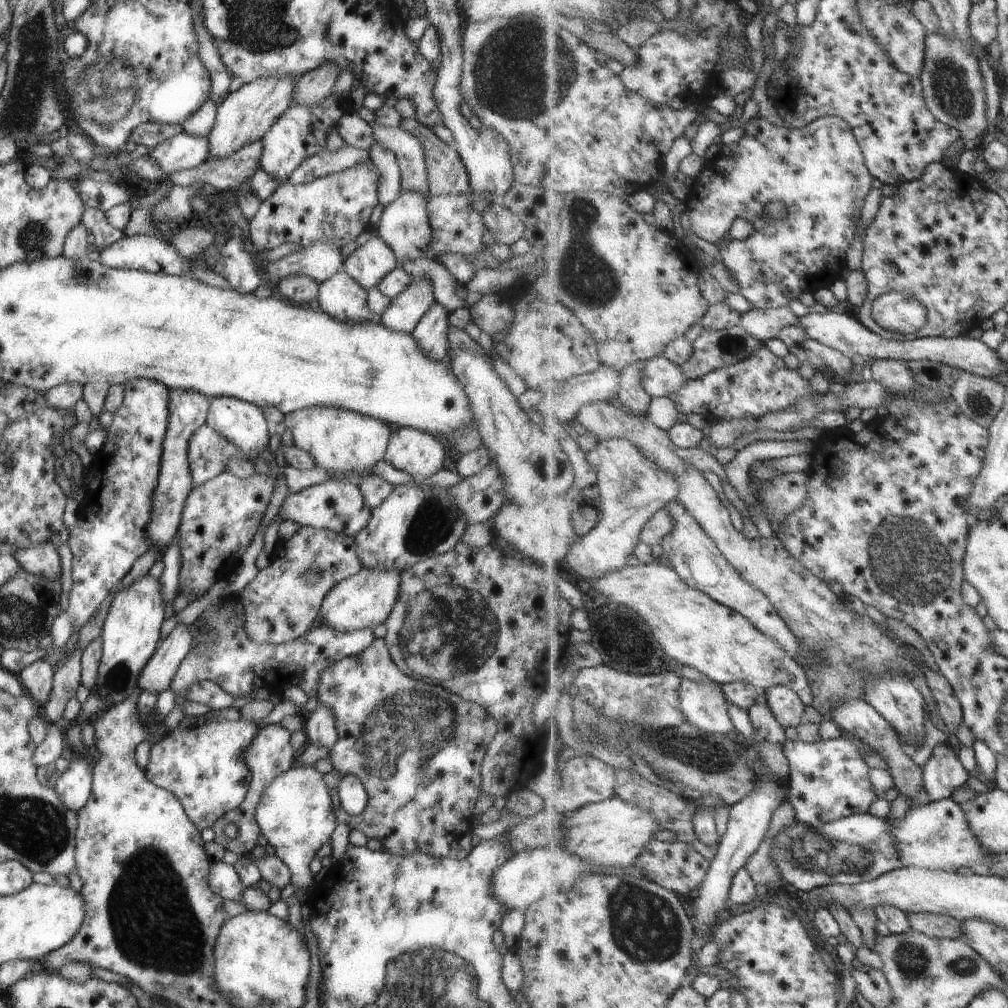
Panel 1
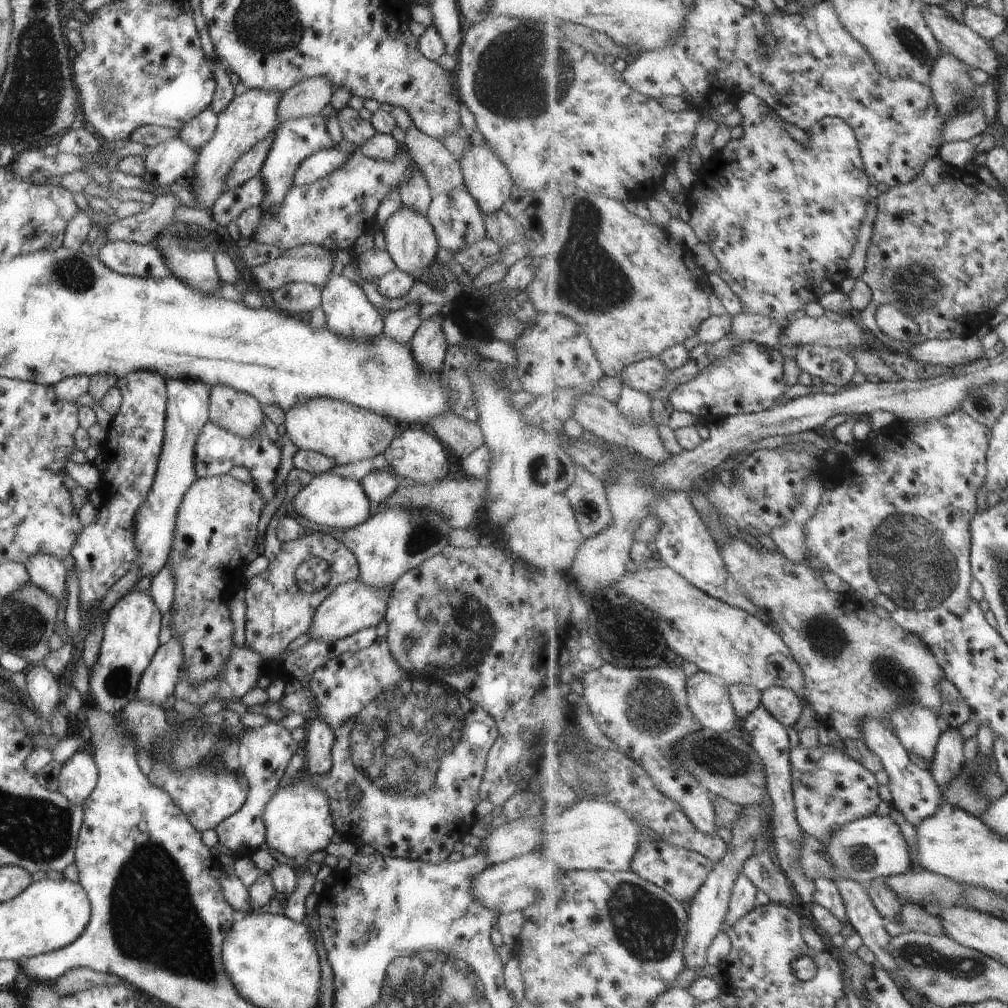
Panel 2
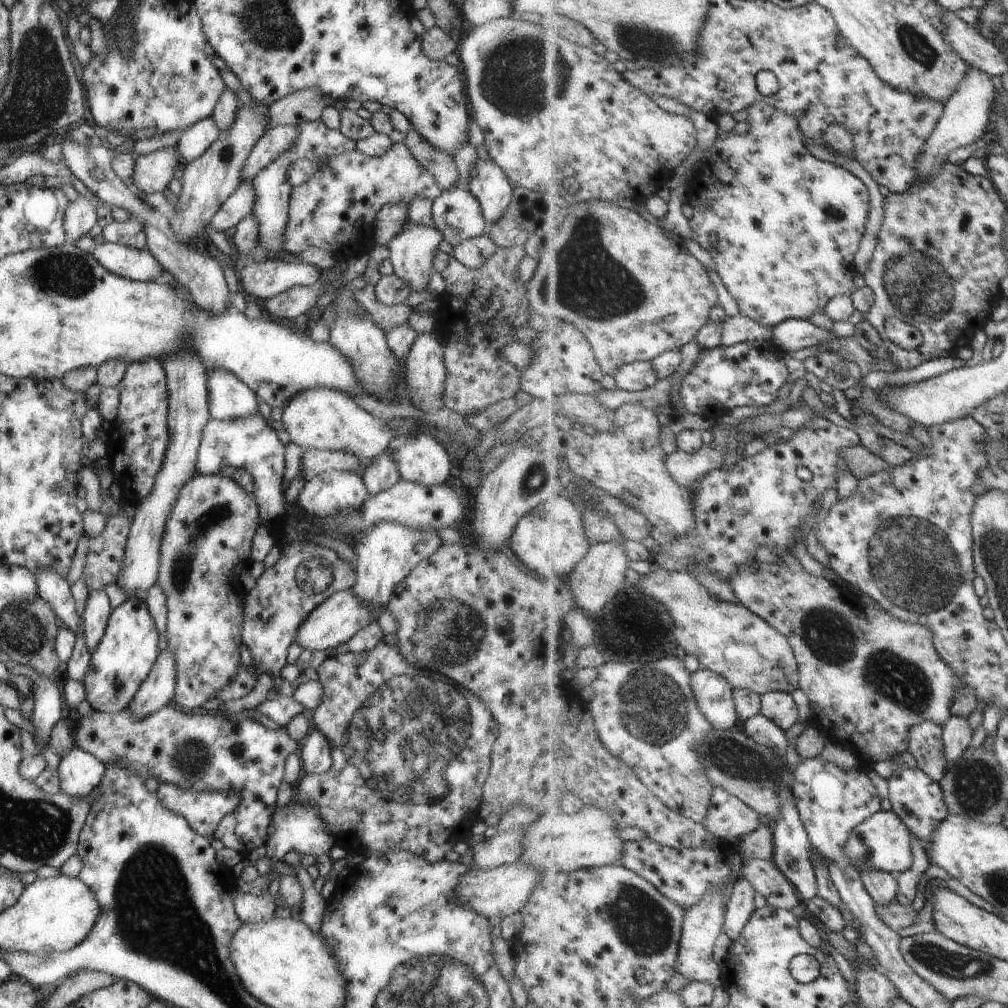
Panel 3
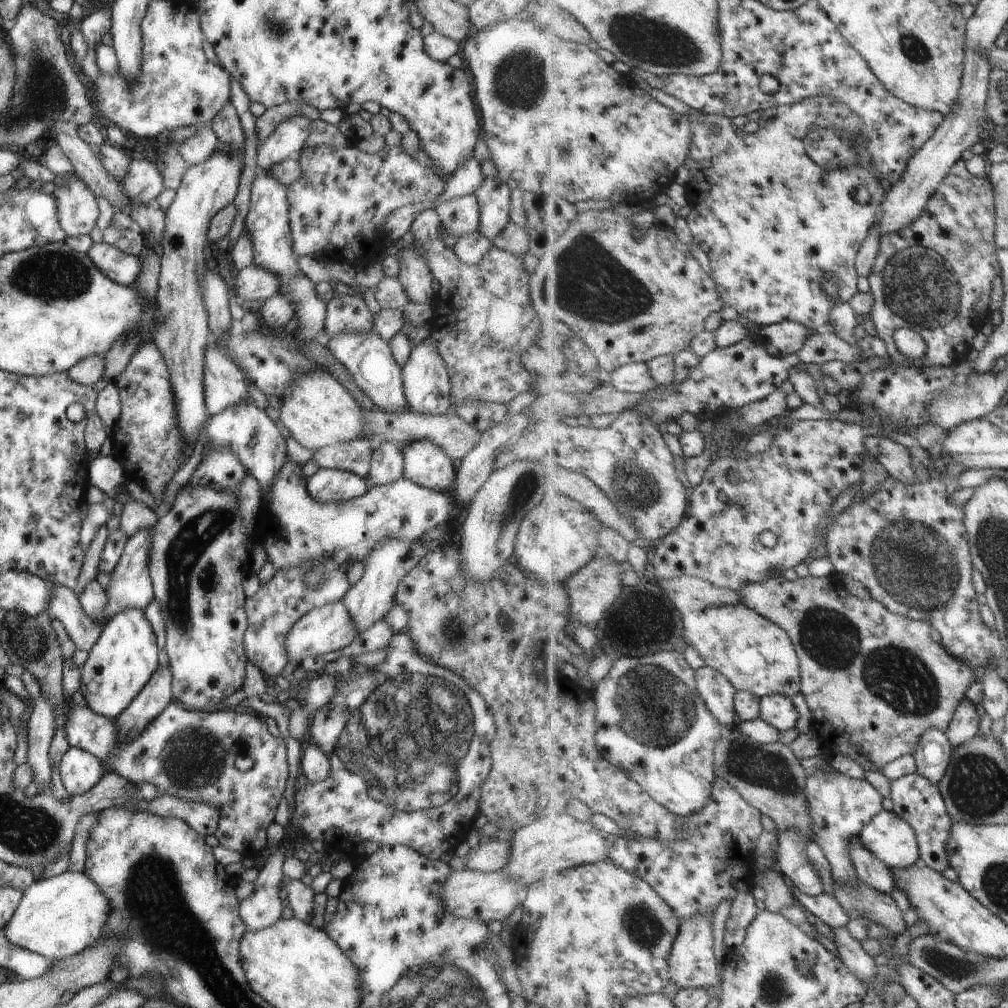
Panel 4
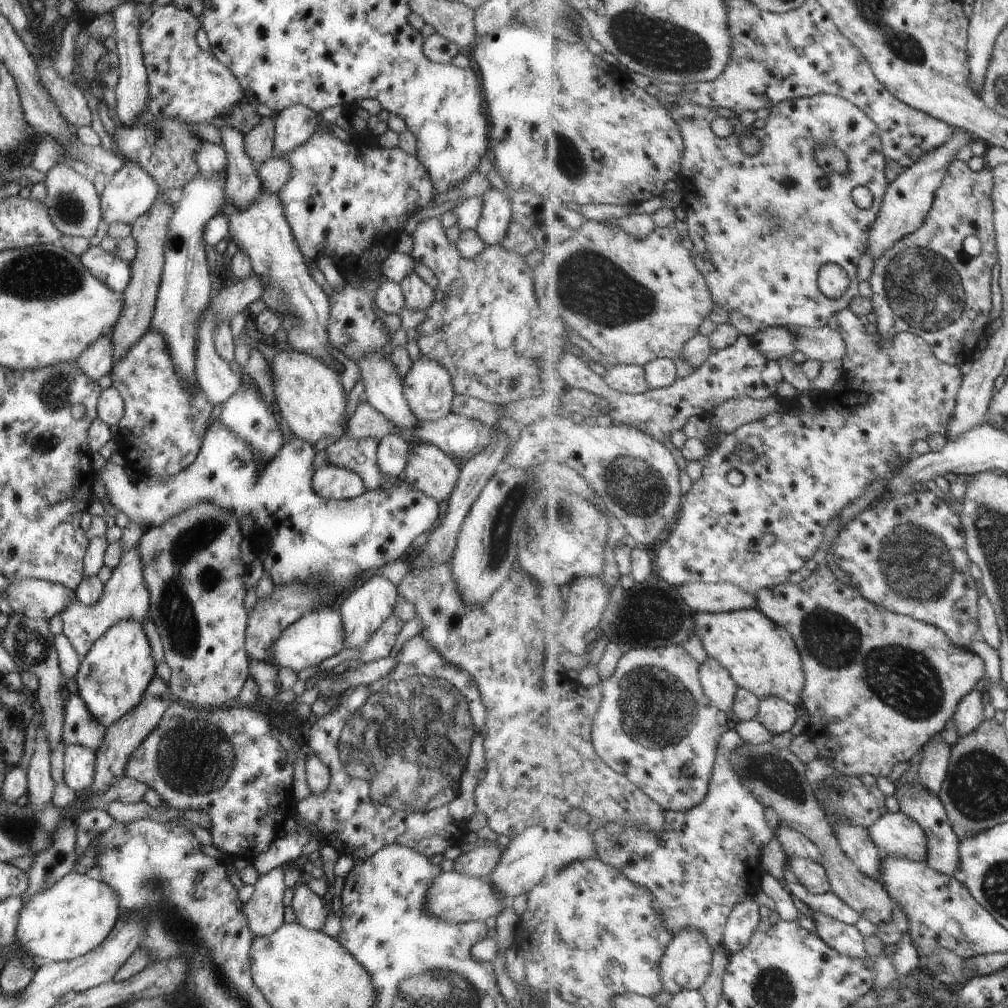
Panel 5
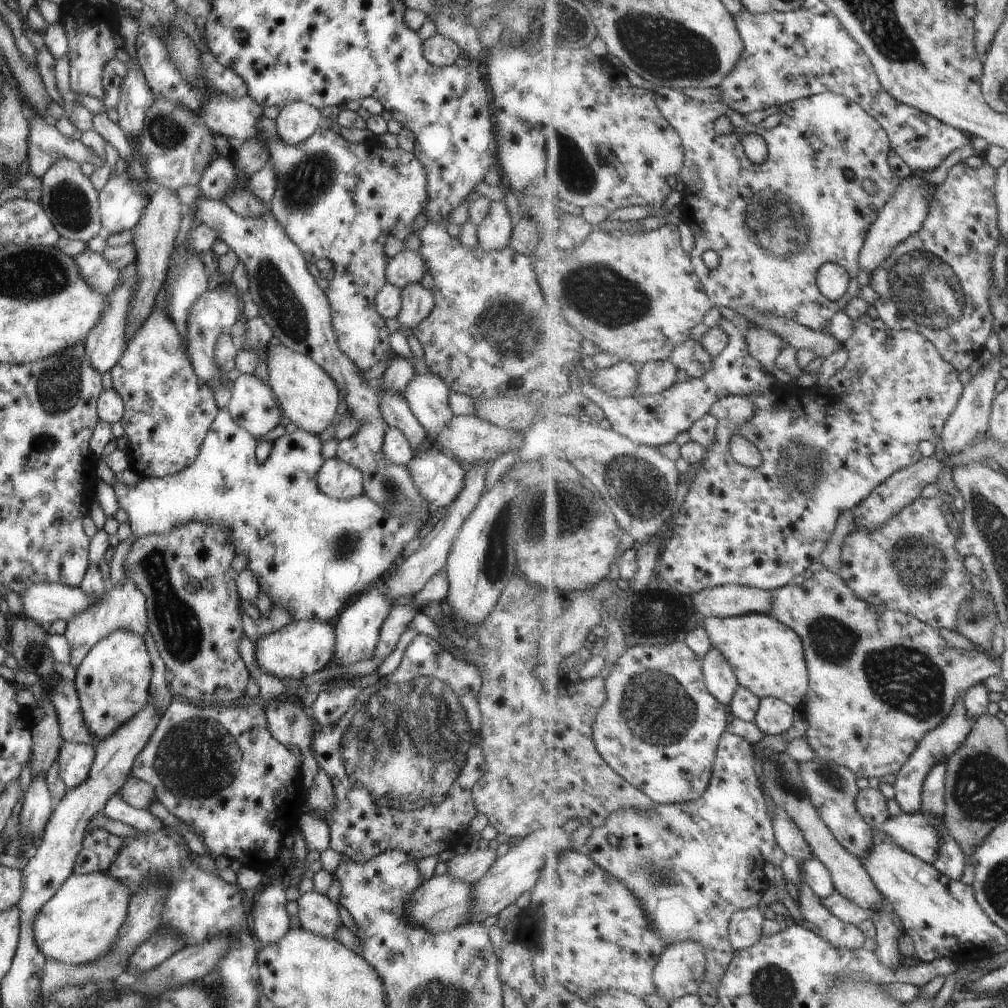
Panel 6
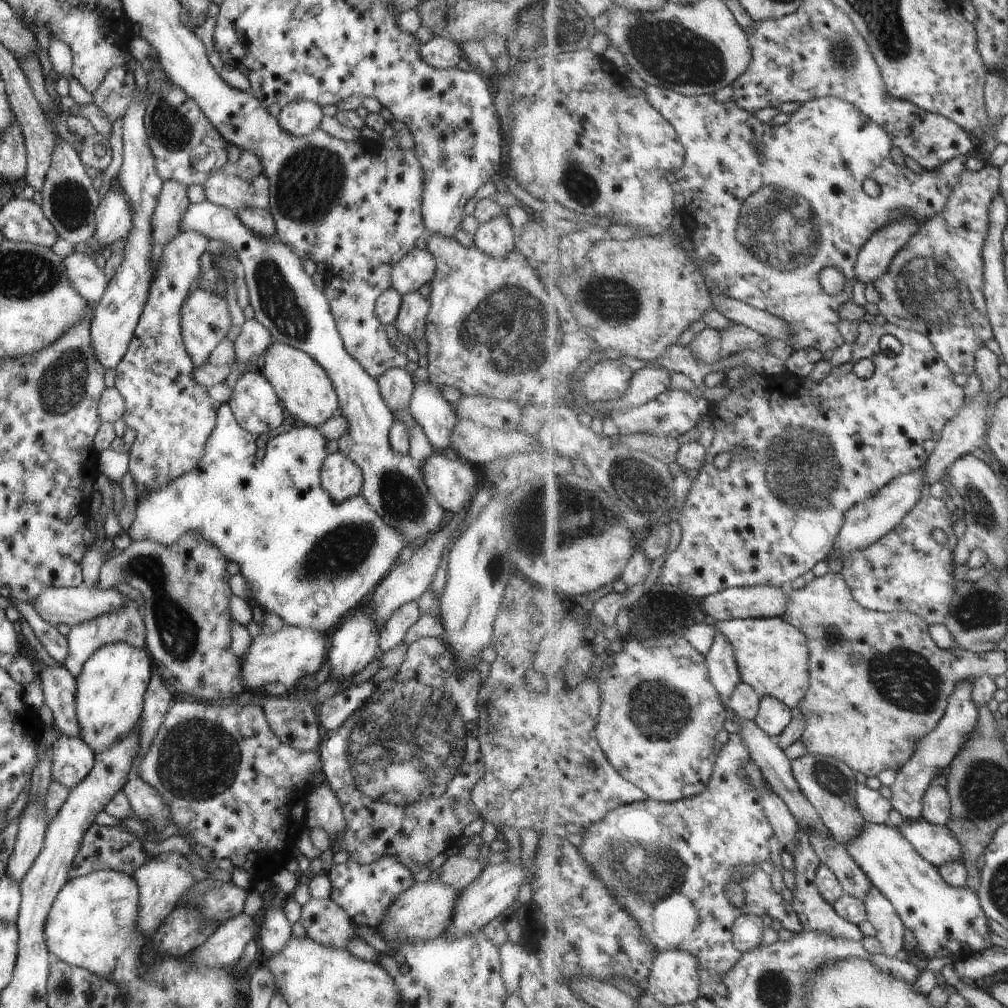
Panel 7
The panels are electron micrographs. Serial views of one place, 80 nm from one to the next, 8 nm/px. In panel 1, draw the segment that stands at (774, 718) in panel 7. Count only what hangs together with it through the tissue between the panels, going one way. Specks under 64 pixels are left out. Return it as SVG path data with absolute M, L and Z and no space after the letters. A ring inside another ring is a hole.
M775 685L765 692L771 710L785 728L793 726L796 729L803 722L805 705L794 690L786 686Z

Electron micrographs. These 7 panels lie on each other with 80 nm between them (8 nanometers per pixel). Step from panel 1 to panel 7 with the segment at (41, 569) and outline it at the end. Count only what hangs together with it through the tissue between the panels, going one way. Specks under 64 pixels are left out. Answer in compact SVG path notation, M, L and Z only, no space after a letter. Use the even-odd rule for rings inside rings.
M126 598L126 603L112 613L103 613L88 621L80 622L78 625L70 627L66 635L68 651L66 657L61 662L67 669L67 672L75 678L84 665L84 662L95 652L100 646L109 643L125 643L136 649L145 649L145 633L144 622L137 604Z

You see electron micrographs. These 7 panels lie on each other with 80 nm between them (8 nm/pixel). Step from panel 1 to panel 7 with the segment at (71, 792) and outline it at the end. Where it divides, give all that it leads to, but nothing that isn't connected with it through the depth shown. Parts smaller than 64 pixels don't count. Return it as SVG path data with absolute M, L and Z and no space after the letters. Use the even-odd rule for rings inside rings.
M59 734L50 748L50 761L52 780L70 790L89 774L94 752L79 737Z

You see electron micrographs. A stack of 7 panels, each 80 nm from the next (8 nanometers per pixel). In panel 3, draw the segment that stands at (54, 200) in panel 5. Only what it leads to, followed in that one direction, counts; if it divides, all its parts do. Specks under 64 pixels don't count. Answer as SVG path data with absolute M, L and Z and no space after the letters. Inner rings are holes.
M77 193L75 200L68 201L62 219L67 242L73 242L76 238L87 234L87 231L95 224L95 206L83 195Z

